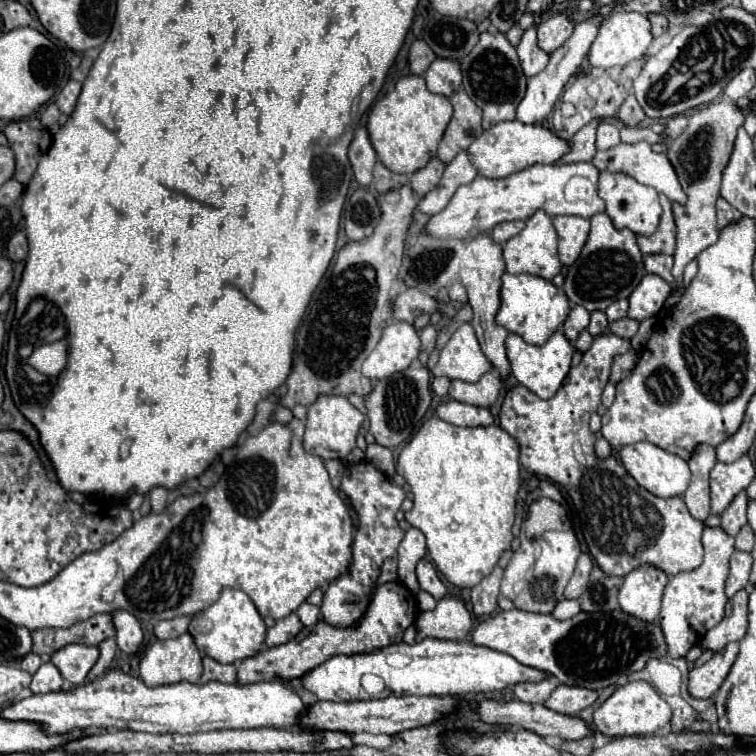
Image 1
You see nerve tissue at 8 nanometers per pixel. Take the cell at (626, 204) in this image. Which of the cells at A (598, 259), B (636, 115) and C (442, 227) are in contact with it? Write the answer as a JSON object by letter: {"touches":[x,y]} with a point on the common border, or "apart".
{"A":{"touches":[615,225]},"B":"apart","C":{"touches":[602,202]}}

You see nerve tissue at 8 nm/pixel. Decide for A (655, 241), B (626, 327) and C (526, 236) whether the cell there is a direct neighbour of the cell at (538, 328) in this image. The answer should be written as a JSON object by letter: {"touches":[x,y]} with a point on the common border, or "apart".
{"A":"apart","B":"apart","C":{"touches":[528,273]}}

